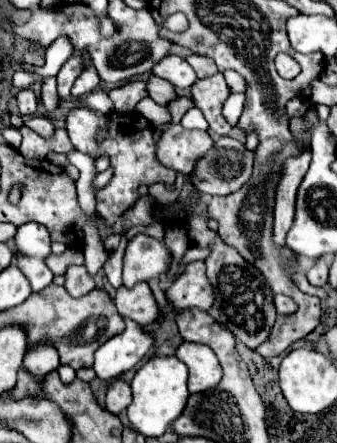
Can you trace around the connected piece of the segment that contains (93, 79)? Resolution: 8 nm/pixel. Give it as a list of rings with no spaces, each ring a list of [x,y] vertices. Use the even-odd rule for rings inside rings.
[[[85,54],[83,56],[83,72],[79,74],[79,78],[75,80],[73,84],[73,90],[71,90],[71,96],[79,98],[79,96],[85,96],[89,92],[93,92],[99,84],[99,74],[95,74],[95,68],[91,66],[91,58]]]

